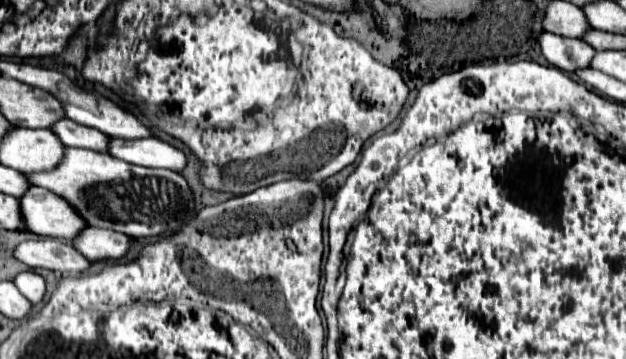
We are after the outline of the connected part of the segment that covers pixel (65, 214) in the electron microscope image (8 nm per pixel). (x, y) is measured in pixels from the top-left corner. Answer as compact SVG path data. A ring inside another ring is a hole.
M32 186L18 198L18 202L26 232L70 240L86 226L66 200L62 202L60 196L48 192L46 188Z

